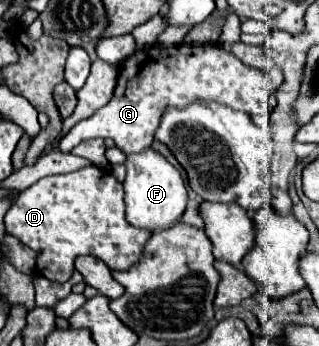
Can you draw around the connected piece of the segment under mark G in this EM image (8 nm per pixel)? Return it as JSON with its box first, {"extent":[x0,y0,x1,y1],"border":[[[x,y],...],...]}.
{"extent":[59,43,277,155],"border":[[[219,43],[141,47],[119,65],[119,77],[111,101],[71,127],[61,139],[59,151],[71,151],[85,139],[111,137],[115,145],[129,155],[155,141],[159,121],[169,107],[185,109],[195,101],[217,101],[233,111],[245,111],[247,115],[269,115],[277,105],[275,91],[277,89],[267,71],[245,65],[239,57],[221,49]]]}

